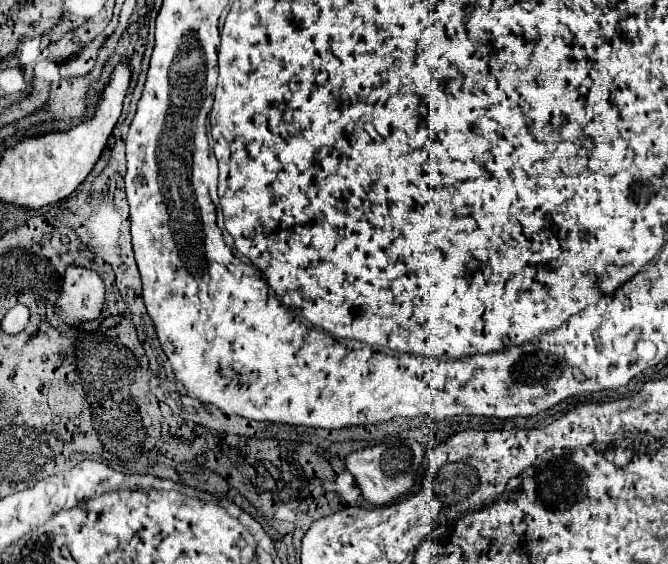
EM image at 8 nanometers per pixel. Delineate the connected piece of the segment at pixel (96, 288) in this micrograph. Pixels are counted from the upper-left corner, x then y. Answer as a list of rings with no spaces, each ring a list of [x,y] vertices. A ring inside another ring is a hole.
[[[69,267],[63,275],[63,287],[61,287],[61,297],[55,305],[55,311],[61,321],[79,325],[79,321],[93,321],[99,317],[103,303],[105,303],[105,285],[101,277],[85,267]]]

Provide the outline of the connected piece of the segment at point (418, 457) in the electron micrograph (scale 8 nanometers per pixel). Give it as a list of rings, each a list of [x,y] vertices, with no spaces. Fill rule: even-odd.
[[[403,439],[397,443],[381,443],[373,447],[365,447],[361,451],[353,451],[347,455],[347,469],[355,475],[355,483],[361,489],[361,495],[371,505],[379,507],[395,501],[399,495],[407,493],[413,485],[415,467],[421,465],[425,457],[425,447],[415,439]]]

